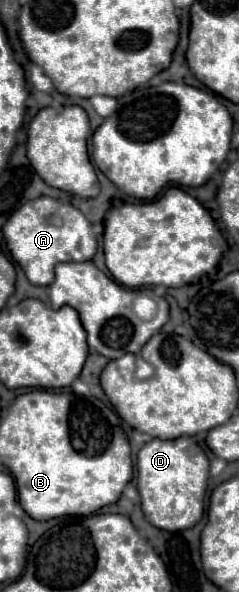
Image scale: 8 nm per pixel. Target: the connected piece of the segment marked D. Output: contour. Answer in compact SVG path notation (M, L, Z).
M190 438L146 442L138 452L138 492L146 520L160 530L192 528L204 514L204 494L208 486L208 456L200 444Z

